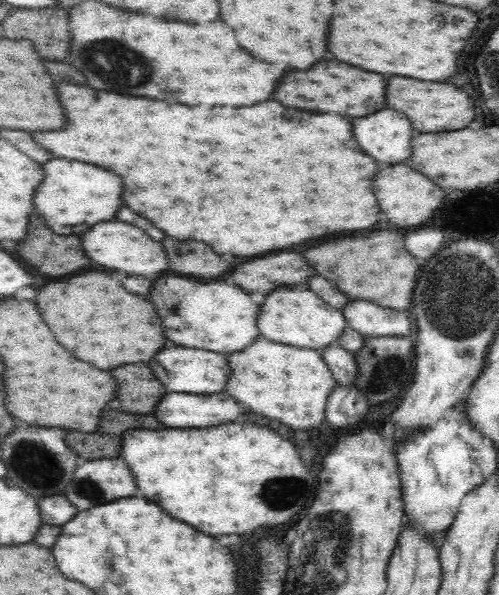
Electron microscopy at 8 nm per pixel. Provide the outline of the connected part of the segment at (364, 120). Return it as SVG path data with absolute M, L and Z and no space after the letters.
M383 109L377 111L373 115L367 117L359 117L355 121L351 121L351 133L357 141L357 145L375 161L379 161L379 165L406 163L410 151L410 139L416 133L409 127L409 121L405 121L405 117L401 117L401 113L393 111L393 109Z

